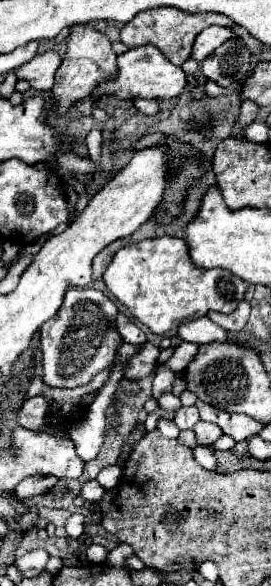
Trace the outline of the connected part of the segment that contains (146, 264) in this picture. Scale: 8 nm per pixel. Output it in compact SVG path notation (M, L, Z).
M179 237L145 239L135 247L115 253L105 271L105 285L135 319L153 333L163 335L185 321L203 317L209 311L231 313L243 301L247 283L225 269L199 269L187 253L187 241Z

